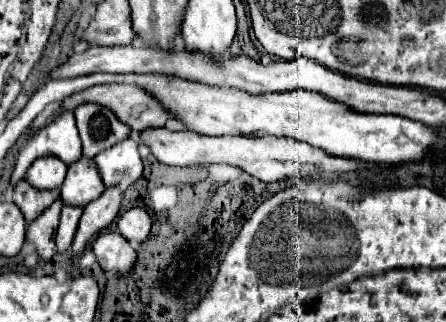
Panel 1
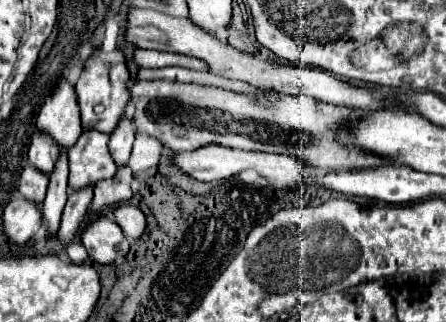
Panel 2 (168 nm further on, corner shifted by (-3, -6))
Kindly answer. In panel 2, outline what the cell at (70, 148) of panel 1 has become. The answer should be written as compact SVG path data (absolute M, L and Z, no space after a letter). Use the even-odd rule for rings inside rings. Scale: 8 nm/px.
M61 80L37 116L37 130L51 136L63 152L69 152L81 136L77 96L71 84Z

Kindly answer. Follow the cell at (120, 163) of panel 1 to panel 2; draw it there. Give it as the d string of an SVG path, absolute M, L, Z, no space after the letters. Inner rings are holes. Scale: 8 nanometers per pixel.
M123 118L121 126L117 126L117 132L113 132L111 140L109 140L109 152L111 152L111 158L115 160L117 168L123 168L129 164L133 140L135 140L133 122L129 118Z

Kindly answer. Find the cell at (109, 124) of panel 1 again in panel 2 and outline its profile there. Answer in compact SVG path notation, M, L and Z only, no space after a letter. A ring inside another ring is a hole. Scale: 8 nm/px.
M99 50L87 60L75 84L83 130L97 130L103 134L113 134L113 130L119 126L121 118L125 116L125 108L129 102L129 90L125 86L127 80L129 80L129 68L127 68L127 62L121 50L115 50L109 54Z

